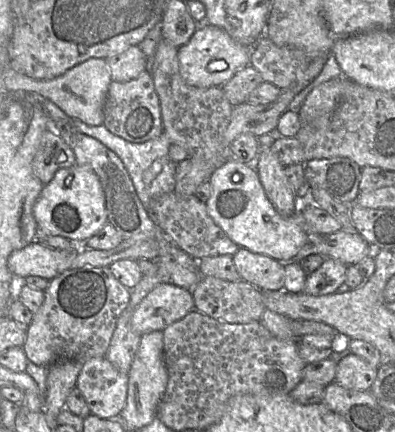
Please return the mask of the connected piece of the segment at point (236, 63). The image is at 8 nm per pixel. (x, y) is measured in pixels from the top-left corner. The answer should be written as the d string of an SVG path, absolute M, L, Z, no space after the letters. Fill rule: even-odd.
M203 23L198 26L191 39L178 49L180 75L188 85L197 88L222 87L237 71L250 64L252 51L253 47L238 43L224 29Z

